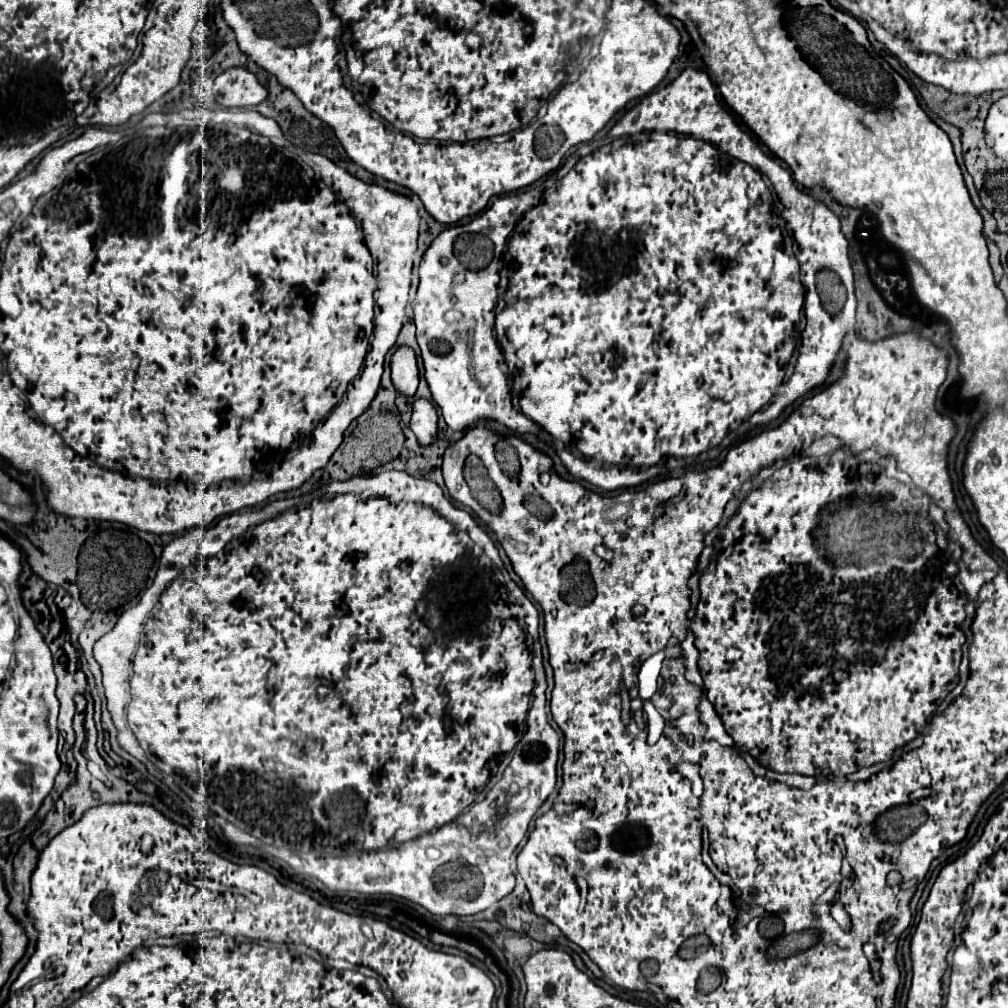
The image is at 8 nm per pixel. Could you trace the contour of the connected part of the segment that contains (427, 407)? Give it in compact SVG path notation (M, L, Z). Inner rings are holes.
M413 398L413 416L409 428L419 438L421 446L429 446L437 438L437 410L425 398Z

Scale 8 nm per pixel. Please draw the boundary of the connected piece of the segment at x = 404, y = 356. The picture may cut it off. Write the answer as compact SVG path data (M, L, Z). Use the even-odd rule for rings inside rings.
M399 346L391 356L391 370L393 370L393 384L397 392L405 396L415 396L419 382L419 368L413 348Z

